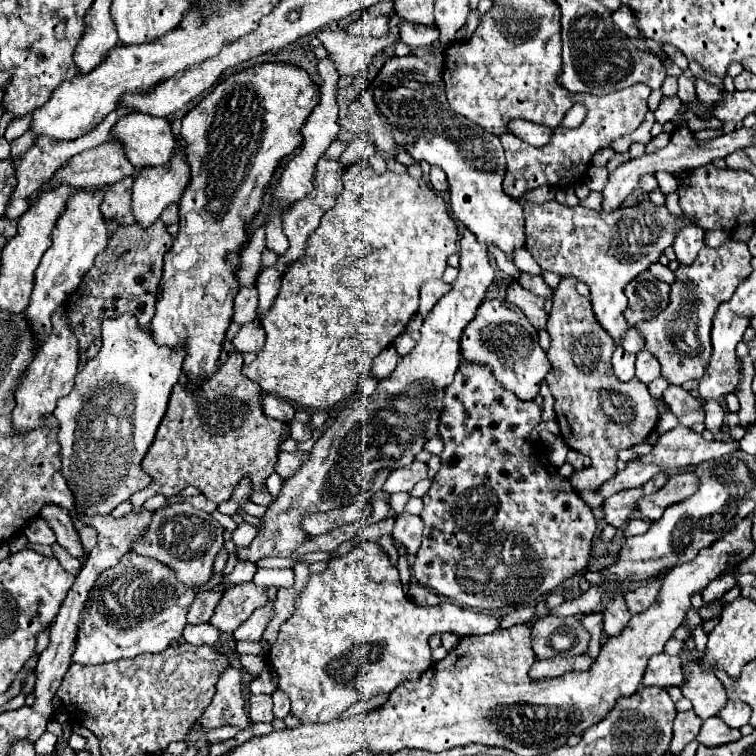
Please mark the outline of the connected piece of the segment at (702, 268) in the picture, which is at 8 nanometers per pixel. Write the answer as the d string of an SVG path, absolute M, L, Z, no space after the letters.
M728 239L722 247L700 249L696 261L690 267L680 265L676 271L676 283L670 291L670 305L664 313L650 321L640 321L636 329L646 339L646 349L654 353L662 365L662 375L672 385L682 385L692 379L700 379L706 373L712 343L710 325L722 301L728 301L736 291L736 285L752 273L750 251L744 241Z

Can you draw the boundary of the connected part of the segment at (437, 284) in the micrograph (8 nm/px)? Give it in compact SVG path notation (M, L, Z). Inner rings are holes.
M442 279L426 281L426 283L420 287L420 309L418 309L418 313L420 313L422 317L426 317L426 315L432 311L432 307L436 305L436 301L438 301L442 295L446 295L448 291L450 291L450 285L444 283Z

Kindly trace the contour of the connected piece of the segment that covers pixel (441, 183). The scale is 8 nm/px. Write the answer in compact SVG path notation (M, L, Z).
M432 167L432 169L430 169L428 179L430 179L430 185L432 185L432 189L434 189L434 191L438 191L438 193L448 191L448 181L446 181L446 177L444 177L444 171L442 171L442 169Z

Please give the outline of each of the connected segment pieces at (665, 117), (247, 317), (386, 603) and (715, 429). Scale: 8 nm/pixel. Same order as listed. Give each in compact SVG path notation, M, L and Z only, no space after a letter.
M672 95L672 97L664 97L664 99L660 101L660 105L658 105L656 113L654 113L656 121L658 121L658 123L662 123L662 125L664 125L664 123L668 123L668 121L674 117L674 113L678 113L680 105L682 105L682 101L680 101L676 95Z
M240 287L234 297L234 321L244 325L256 319L258 311L258 291L256 287Z
M362 541L348 555L330 561L328 569L324 573L316 573L316 575L310 577L310 581L304 587L304 591L296 597L296 611L294 611L294 615L280 625L278 639L270 647L266 659L270 667L276 669L278 689L284 691L290 697L290 701L292 701L292 713L302 723L328 723L328 721L334 721L342 711L346 711L348 707L356 705L362 699L370 699L370 697L376 697L376 695L392 693L408 677L408 673L424 673L432 665L430 645L428 645L430 635L434 635L434 633L442 635L442 633L450 631L450 633L456 633L460 637L466 637L466 635L486 635L486 633L492 633L494 629L498 629L498 617L496 615L486 615L486 613L480 613L480 611L472 611L468 607L460 607L460 605L454 605L454 603L448 603L448 601L444 601L444 603L440 603L436 607L420 607L420 605L412 603L408 599L408 595L404 593L404 589L402 589L402 583L398 579L398 569L390 563L390 557L384 555L374 541Z
M706 401L704 409L706 409L706 429L714 433L714 439L730 441L728 433L720 431L722 421L724 421L724 409L722 409L722 405L718 401Z

